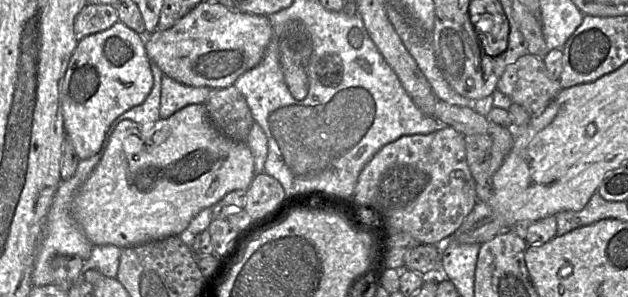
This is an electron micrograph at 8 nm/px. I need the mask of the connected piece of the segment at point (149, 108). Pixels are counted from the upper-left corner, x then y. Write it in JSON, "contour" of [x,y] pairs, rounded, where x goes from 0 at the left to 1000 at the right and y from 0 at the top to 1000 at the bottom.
{"contour":[[[240,215],[244,249],[244,296],[223,354],[199,377],[193,397],[194,404],[207,404],[225,421],[240,421],[248,414],[255,397],[255,340],[258,300],[260,242],[247,215]]]}

